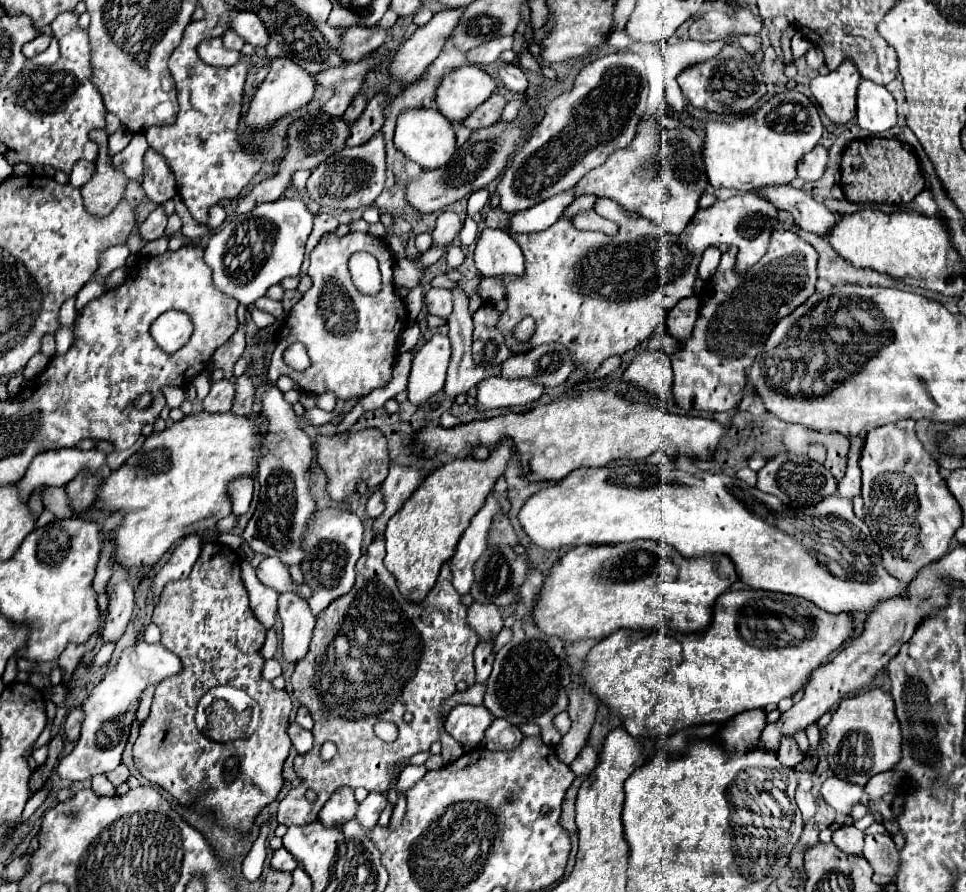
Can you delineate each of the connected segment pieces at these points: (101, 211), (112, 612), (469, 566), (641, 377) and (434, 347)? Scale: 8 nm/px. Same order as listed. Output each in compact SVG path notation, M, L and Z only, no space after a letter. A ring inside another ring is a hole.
M93 130L91 138L99 144L99 156L95 162L97 172L81 188L81 196L83 196L83 204L85 204L89 214L107 216L123 200L127 178L123 176L123 172L115 170L109 162L107 132L105 130Z
M117 568L109 580L109 586L107 586L109 612L107 612L107 618L103 624L103 632L101 632L103 642L117 642L123 636L123 632L131 620L131 614L135 608L135 598L133 598L133 590L127 582L127 576L129 576L127 570Z
M489 496L485 506L473 516L471 526L465 530L459 540L457 552L451 558L453 588L459 594L469 594L473 584L473 564L487 550L487 534L493 522L493 516L501 510L501 502L495 496Z
M641 350L637 358L629 364L629 368L623 372L623 382L643 392L657 394L659 398L667 398L673 382L671 362L659 350L657 352Z
M437 333L413 358L413 368L409 376L409 402L421 404L431 400L445 386L447 364L452 354L447 335Z

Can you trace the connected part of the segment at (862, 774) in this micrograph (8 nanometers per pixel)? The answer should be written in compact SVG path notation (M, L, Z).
M873 688L845 698L833 712L831 722L825 726L825 744L829 766L837 778L865 786L871 776L893 770L901 758L901 728L891 694Z

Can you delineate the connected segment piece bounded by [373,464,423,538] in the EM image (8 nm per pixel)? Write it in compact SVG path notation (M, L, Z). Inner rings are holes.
M391 464L389 476L381 484L381 494L383 494L383 500L385 500L385 510L373 522L373 536L375 538L383 538L387 522L391 520L393 514L397 514L401 510L401 506L413 494L413 490L421 484L421 480L423 478L421 478L419 470L405 468L405 466L399 466L399 464Z

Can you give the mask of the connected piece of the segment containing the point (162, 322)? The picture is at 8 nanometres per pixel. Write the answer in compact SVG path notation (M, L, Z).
M179 310L163 312L153 324L151 324L151 336L155 342L169 354L179 350L187 338L191 338L191 318L187 318Z

